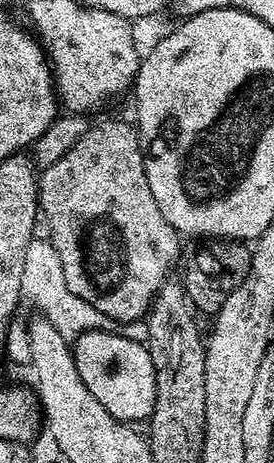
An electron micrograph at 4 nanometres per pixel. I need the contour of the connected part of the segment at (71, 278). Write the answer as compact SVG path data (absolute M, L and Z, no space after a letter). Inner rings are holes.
M127 121L92 124L65 155L61 155L57 163L46 166L38 178L39 208L45 221L47 217L49 240L61 257L69 291L115 323L146 318L155 292L181 257L180 234L163 218L153 191L149 191L138 128Z

